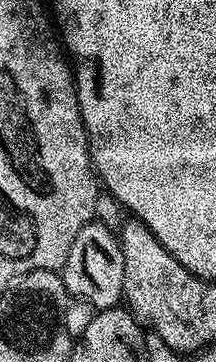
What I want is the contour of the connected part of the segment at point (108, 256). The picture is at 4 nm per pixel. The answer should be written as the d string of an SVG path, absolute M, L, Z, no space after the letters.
M89 222L76 232L76 240L72 240L72 248L68 248L68 260L62 265L60 273L71 299L79 298L94 306L95 311L117 307L123 301L124 284L124 252L119 235L102 222Z

